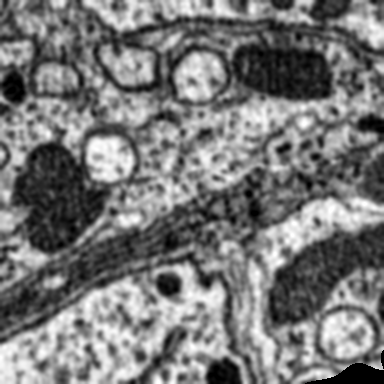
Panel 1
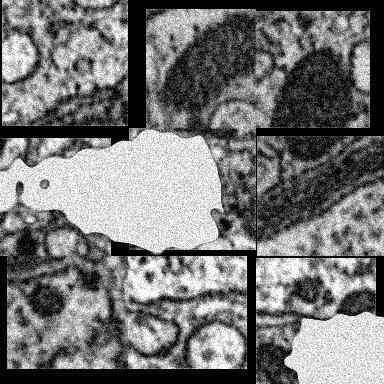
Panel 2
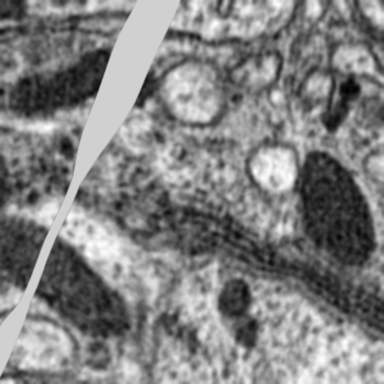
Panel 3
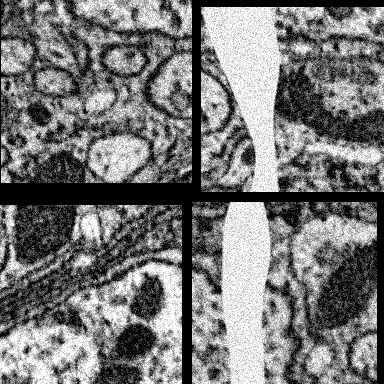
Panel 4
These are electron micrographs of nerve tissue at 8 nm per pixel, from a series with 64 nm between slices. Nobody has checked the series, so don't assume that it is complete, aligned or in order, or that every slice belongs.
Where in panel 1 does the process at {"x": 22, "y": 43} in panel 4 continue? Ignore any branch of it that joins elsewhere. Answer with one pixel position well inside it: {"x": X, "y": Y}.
{"x": 10, "y": 54}

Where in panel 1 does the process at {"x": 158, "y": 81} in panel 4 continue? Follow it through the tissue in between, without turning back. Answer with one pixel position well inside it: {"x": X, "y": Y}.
{"x": 202, "y": 76}

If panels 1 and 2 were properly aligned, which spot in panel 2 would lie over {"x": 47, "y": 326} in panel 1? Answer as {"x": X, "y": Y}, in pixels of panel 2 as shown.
{"x": 300, "y": 240}

